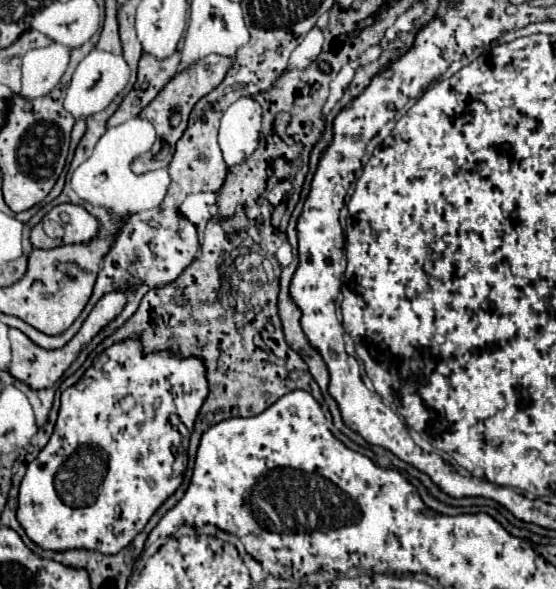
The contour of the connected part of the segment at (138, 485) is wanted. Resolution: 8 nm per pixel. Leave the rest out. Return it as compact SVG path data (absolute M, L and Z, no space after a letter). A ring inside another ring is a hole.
M132 338L132 340L126 340L126 342L120 342L120 344L114 344L114 346L110 346L108 350L104 350L102 352L102 356L100 356L100 364L96 362L90 370L86 370L86 374L80 378L80 382L76 384L76 386L72 386L72 388L66 388L64 392L62 392L62 404L60 404L60 412L58 412L58 420L56 420L56 428L54 428L54 432L52 432L52 436L50 436L50 440L48 440L48 444L40 450L40 454L28 464L28 470L26 470L26 476L24 476L24 480L22 480L22 484L20 484L20 496L18 496L18 522L22 524L22 528L26 530L26 536L32 540L32 542L36 542L42 550L52 550L52 552L66 552L66 550L72 550L72 548L84 548L84 550L96 550L96 552L104 552L104 554L118 554L120 550L124 550L140 532L142 532L142 528L148 524L148 520L152 518L152 514L156 512L156 508L160 508L162 506L162 502L168 498L168 496L172 496L174 492L176 492L176 488L182 484L182 474L180 476L174 476L174 462L176 462L176 452L178 450L184 450L184 448L188 448L188 432L192 432L192 426L194 426L194 420L196 420L196 414L198 414L198 410L200 410L200 406L202 406L202 402L204 402L204 398L208 396L208 382L206 382L206 376L204 376L204 364L202 364L202 360L198 360L198 358L186 358L186 360L182 360L182 358L176 358L176 356L172 356L170 352L158 352L158 354L148 354L148 356L142 356L142 346L140 346L140 342L136 340L136 338ZM170 414L176 414L180 420L182 420L182 424L188 428L188 432L186 434L180 434L170 422L168 422L168 418L170 418Z

